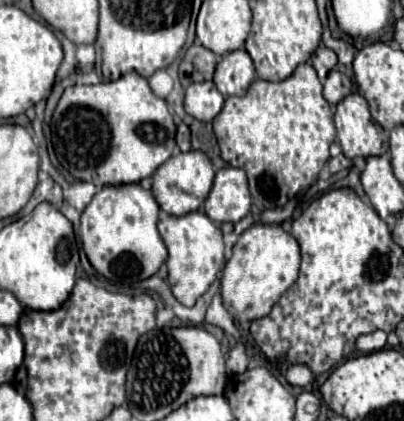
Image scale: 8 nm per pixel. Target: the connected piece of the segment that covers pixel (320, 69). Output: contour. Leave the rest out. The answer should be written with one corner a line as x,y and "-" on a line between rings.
320,45
320,47
314,51
314,55
312,55
312,65
314,65
320,81
326,79
326,75
336,67
336,63
338,63
336,53
330,51
330,49
324,47
324,45

